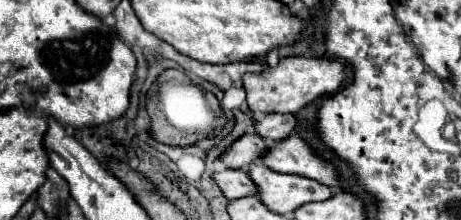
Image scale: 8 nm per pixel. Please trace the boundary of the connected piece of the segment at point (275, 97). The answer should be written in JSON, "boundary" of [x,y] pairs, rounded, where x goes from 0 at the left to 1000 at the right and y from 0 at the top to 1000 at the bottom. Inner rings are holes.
{"boundary":[[[623,255],[610,264],[597,309],[579,309],[562,336],[536,327],[527,345],[527,400],[536,418],[536,473],[544,509],[601,509],[601,518],[640,518],[662,473],[722,427],[744,373],[744,291],[731,273],[688,273],[662,255]]]}

